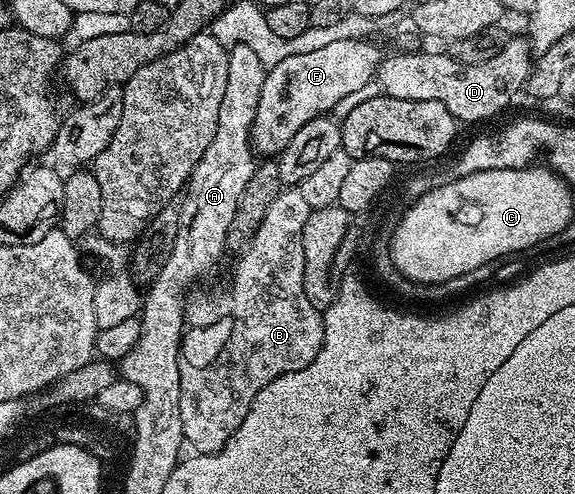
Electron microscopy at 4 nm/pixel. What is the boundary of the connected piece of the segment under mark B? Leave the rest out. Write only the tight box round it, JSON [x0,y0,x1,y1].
[179,189,323,455]

